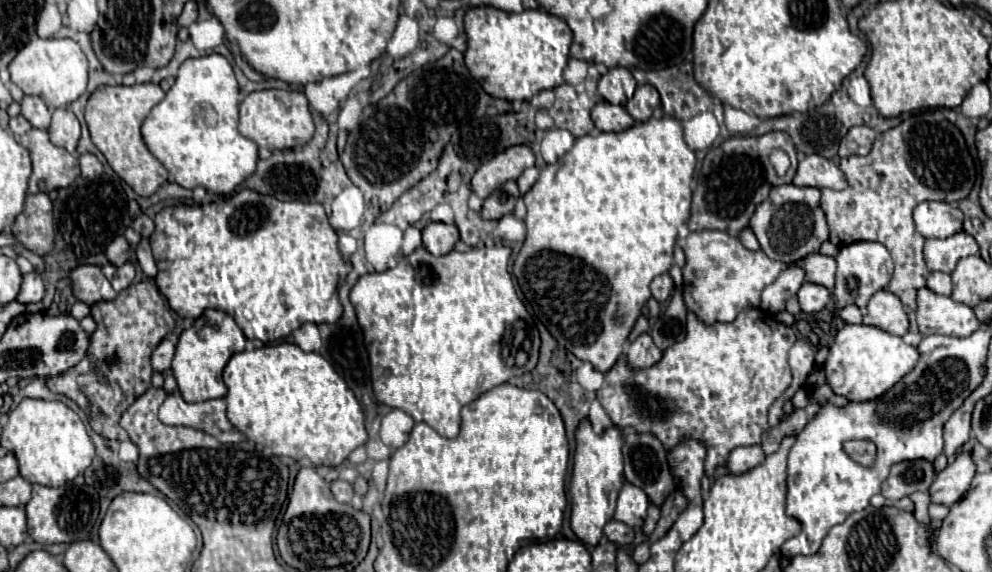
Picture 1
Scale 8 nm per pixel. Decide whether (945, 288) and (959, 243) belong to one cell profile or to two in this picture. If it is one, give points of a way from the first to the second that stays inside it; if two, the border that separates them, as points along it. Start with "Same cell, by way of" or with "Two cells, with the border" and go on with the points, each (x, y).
Two cells, with the border (930, 272), (940, 271), (945, 272), (946, 274), (951, 274)

